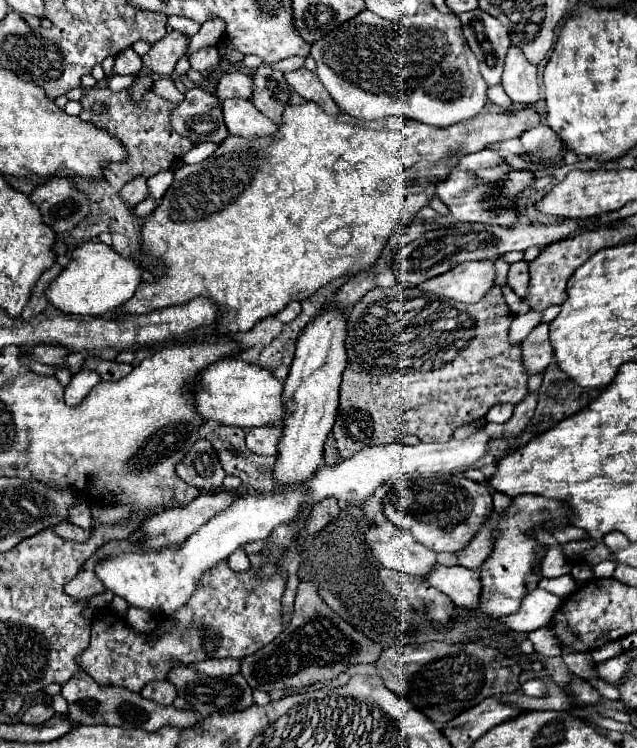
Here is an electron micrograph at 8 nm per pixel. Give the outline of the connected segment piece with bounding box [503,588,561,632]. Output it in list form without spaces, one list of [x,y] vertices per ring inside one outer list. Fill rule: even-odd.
[[[535,588],[523,598],[521,610],[517,614],[507,616],[503,622],[507,628],[515,632],[531,632],[543,628],[551,622],[555,610],[559,608],[559,602],[561,602],[559,596],[543,588]]]

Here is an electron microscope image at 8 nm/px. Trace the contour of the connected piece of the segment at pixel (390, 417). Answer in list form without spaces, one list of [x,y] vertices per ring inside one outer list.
[[[395,286],[395,288],[375,288],[371,292],[367,292],[351,310],[351,314],[347,316],[347,338],[345,338],[345,348],[347,348],[347,368],[343,372],[343,382],[341,382],[341,402],[339,402],[339,414],[333,426],[333,434],[335,434],[335,444],[337,450],[343,458],[351,458],[355,452],[363,450],[365,446],[379,446],[379,444],[391,444],[399,434],[407,434],[413,432],[419,436],[420,441],[427,443],[445,443],[452,439],[455,428],[471,424],[479,418],[483,418],[491,406],[495,404],[517,404],[525,398],[527,394],[527,374],[525,368],[521,364],[521,352],[519,352],[519,344],[509,344],[507,340],[507,332],[511,326],[513,316],[509,316],[509,308],[501,296],[501,288],[495,286],[493,290],[489,290],[489,294],[485,294],[485,298],[481,298],[481,302],[475,304],[463,304],[463,302],[455,302],[449,298],[441,298],[441,296],[431,296],[427,292],[421,292],[417,288],[403,288],[403,286]]]

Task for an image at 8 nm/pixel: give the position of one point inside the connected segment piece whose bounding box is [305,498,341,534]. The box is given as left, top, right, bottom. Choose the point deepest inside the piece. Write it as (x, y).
(323, 512)

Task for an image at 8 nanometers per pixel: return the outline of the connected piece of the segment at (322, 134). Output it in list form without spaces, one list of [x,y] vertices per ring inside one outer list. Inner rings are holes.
[[[315,102],[287,106],[277,134],[261,138],[227,136],[205,162],[181,166],[175,172],[173,184],[141,230],[145,250],[167,262],[167,274],[155,282],[143,282],[119,314],[153,312],[205,296],[217,302],[223,312],[215,330],[217,334],[247,332],[255,322],[275,316],[289,302],[301,302],[331,280],[373,266],[389,238],[401,226],[409,224],[421,208],[431,204],[437,182],[449,170],[445,158],[479,152],[489,142],[503,138],[519,138],[525,130],[539,124],[541,118],[535,106],[525,106],[509,114],[483,112],[469,122],[459,122],[445,130],[409,118],[369,122],[345,112],[331,116]]]

